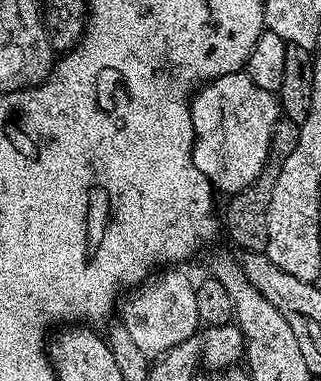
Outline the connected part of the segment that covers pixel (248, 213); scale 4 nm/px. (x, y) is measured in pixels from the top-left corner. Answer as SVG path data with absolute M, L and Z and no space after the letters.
M281 119L274 126L274 134L270 138L270 151L268 152L268 161L258 174L258 178L248 188L235 193L228 204L228 209L222 212L222 228L228 231L228 236L243 251L248 254L260 254L268 246L268 211L270 210L270 198L274 194L274 182L278 182L278 174L282 174L282 162L290 158L290 153L294 146L298 146L299 124L293 120Z

